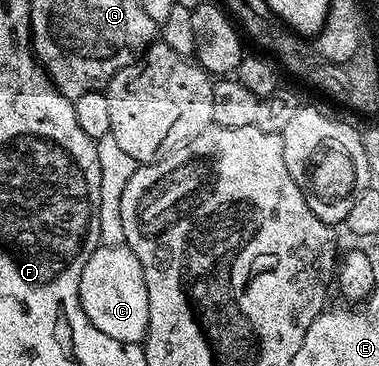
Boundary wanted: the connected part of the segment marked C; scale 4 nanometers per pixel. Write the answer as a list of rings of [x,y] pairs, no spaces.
[[[97,247],[82,269],[80,304],[94,329],[106,333],[106,337],[123,343],[143,344],[144,334],[148,332],[150,301],[142,265],[129,247]]]

